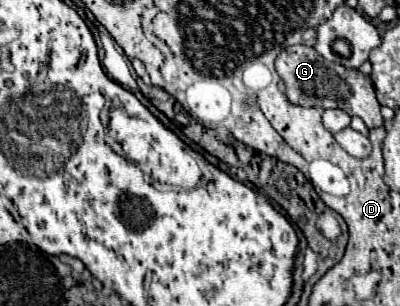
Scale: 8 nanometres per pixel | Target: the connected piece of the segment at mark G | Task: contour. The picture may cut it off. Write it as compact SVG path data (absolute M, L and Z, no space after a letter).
M296 44L288 46L276 56L276 72L286 86L286 96L296 106L322 106L322 108L340 108L350 116L360 116L368 128L382 126L380 104L376 100L374 84L370 76L364 76L360 70L344 68L336 62L322 58L312 46Z

